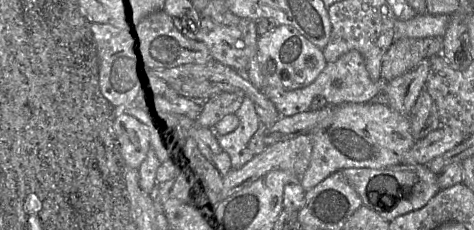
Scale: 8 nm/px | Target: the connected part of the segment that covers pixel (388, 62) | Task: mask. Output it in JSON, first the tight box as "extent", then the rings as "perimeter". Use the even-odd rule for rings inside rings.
{"extent":[381,36,443,82],"perimeter":[[[443,36],[396,39],[382,58],[381,79],[389,82],[403,75],[423,59],[441,54],[442,46]]]}

